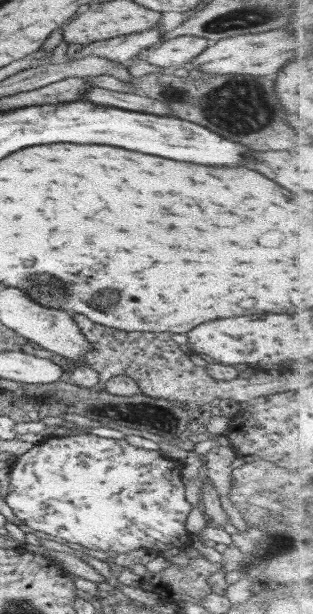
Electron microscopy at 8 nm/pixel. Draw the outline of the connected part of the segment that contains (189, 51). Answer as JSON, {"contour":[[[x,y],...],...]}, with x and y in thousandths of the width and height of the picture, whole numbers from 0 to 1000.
{"contour":[[[565,59],[463,85],[463,98],[482,106],[518,109],[530,117],[572,111],[636,90],[671,68],[623,59]]]}

